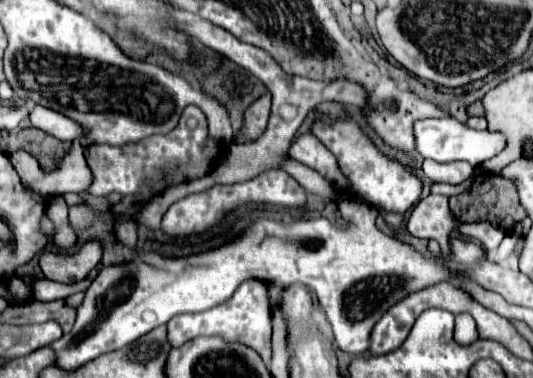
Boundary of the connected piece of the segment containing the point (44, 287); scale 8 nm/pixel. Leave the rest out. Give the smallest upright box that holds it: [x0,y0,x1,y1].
[32,279,91,301]

